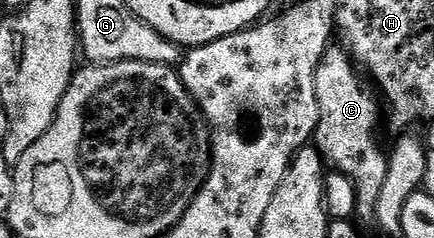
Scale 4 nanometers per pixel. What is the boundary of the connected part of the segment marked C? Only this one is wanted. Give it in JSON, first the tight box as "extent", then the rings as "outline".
{"extent":[312,48,387,220],"outline":[[[342,48],[334,49],[327,49],[326,57],[316,68],[318,127],[314,130],[312,142],[333,169],[346,174],[354,182],[358,193],[357,217],[370,220],[376,212],[376,200],[384,183],[387,163],[387,155],[384,150],[382,154],[374,135],[378,122],[380,126],[380,98],[375,87],[364,81],[349,53]]]}

